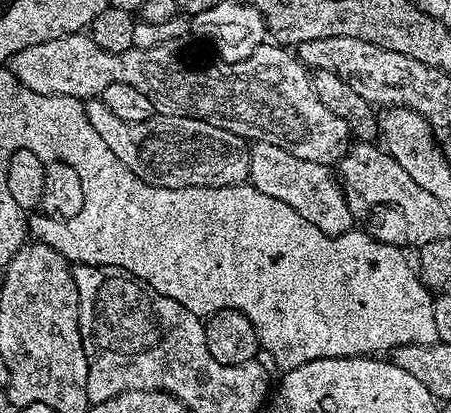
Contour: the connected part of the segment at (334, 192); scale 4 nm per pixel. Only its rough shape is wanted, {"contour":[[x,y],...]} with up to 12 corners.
{"contour":[[253,143],[249,183],[323,234],[353,227],[329,167]]}

